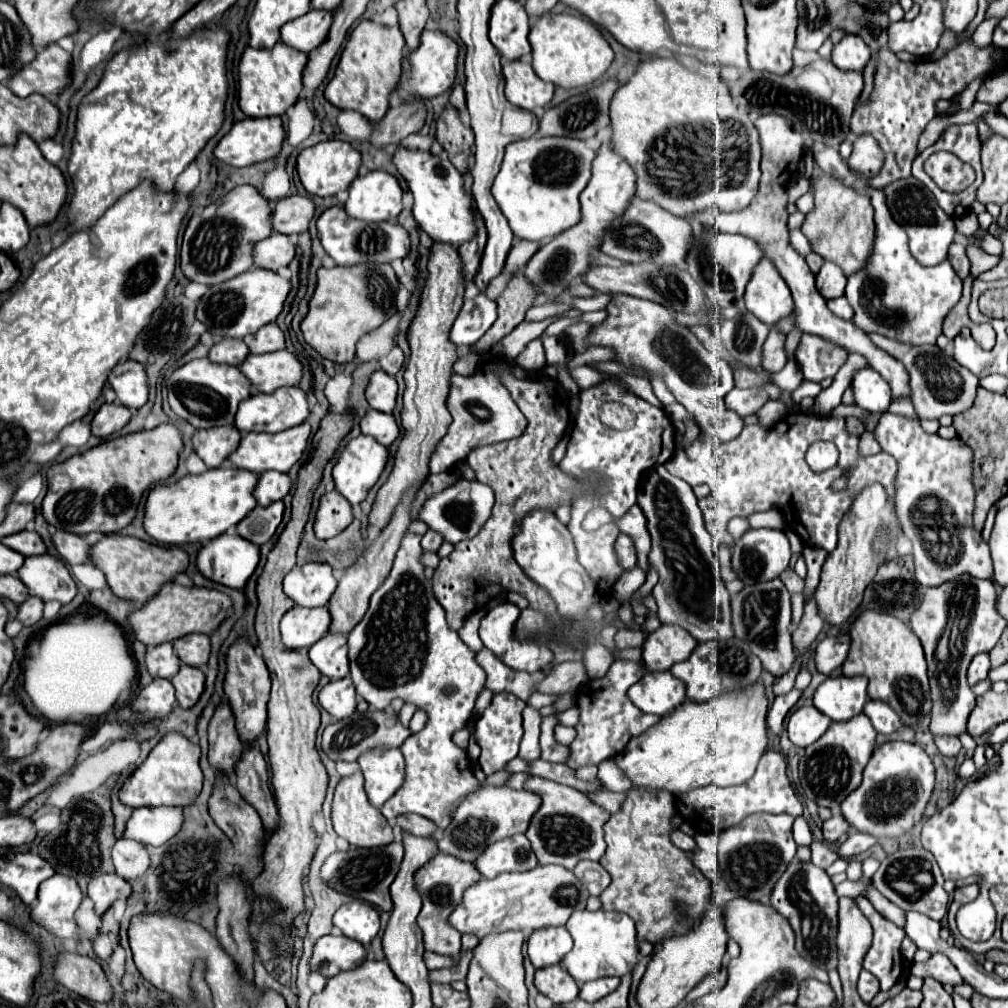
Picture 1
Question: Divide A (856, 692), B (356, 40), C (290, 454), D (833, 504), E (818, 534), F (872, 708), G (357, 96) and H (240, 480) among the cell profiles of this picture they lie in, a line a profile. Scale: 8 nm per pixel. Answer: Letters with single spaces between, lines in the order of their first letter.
A
B G
C
D E
F
H

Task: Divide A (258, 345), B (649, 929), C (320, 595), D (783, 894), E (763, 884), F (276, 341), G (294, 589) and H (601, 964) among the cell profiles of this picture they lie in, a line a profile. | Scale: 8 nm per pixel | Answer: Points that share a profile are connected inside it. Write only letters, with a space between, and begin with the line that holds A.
A F
B
C G
D
E
H

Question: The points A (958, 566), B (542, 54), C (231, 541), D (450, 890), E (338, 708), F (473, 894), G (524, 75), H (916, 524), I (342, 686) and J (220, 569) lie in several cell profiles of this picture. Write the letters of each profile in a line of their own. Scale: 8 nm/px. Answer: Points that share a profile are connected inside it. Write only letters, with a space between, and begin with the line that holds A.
A H
B
C J
D
E I
F
G

